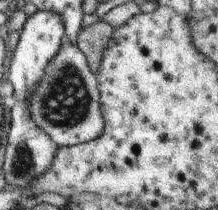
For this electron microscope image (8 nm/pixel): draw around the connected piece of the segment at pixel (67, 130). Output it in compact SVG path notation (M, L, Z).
M62 41L56 54L45 64L42 76L27 100L32 122L56 148L92 140L102 131L103 118L95 75L89 69L84 53L74 43Z

